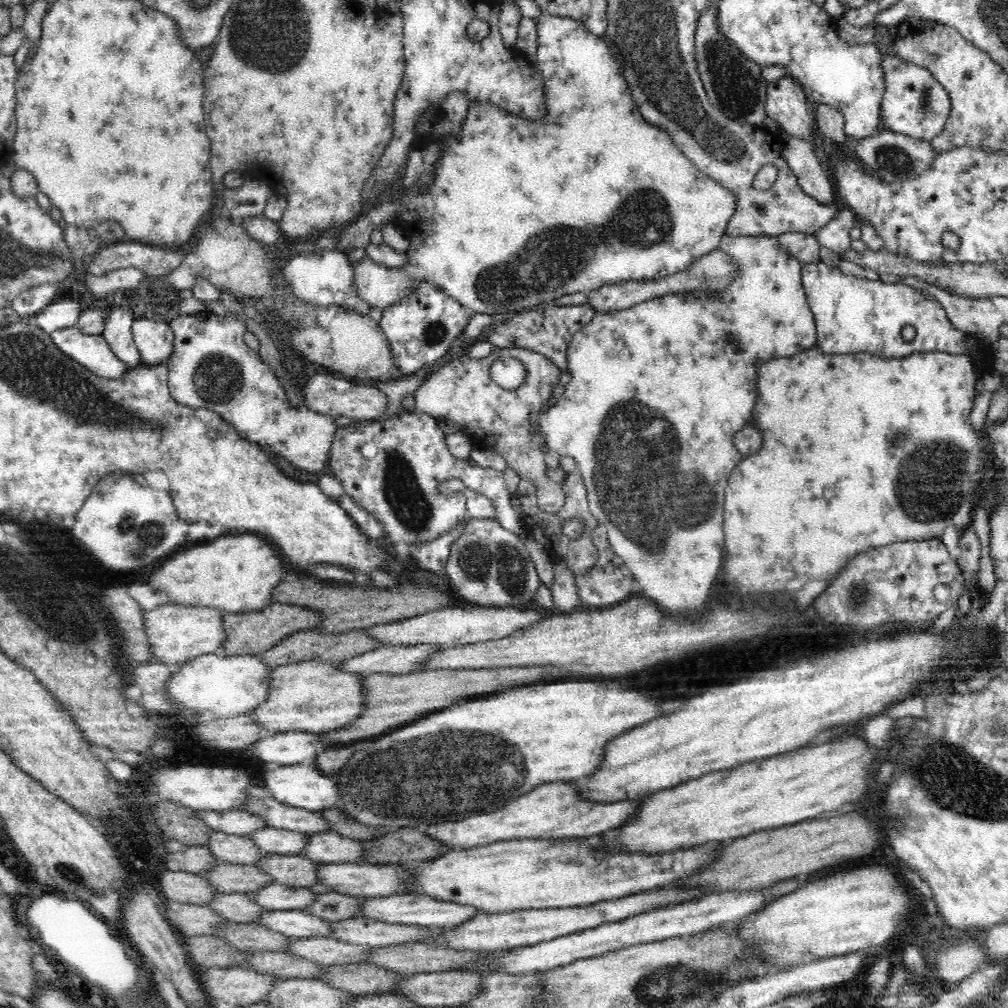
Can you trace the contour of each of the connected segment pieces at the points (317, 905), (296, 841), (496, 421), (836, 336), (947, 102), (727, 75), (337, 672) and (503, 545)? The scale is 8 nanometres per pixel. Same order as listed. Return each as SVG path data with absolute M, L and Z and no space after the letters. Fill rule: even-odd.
M336 891L317 894L314 904L304 911L324 921L344 921L358 917L360 906L369 898L366 896L346 896Z
M264 827L247 838L258 844L264 853L286 855L301 855L308 843L308 833L283 828Z
M524 348L496 349L483 358L474 359L464 354L448 361L427 378L414 396L420 412L432 415L437 422L450 420L460 425L461 433L471 439L474 448L496 449L505 458L508 468L515 470L521 479L535 484L539 507L544 512L555 513L565 504L562 483L548 477L545 448L533 444L531 438L537 429L533 416L547 406L554 388L560 385L562 374L543 354ZM502 357L513 357L524 364L526 380L516 390L501 388L491 378L492 363Z
M823 261L816 262L816 264L802 264L802 284L805 290L805 296L807 297L807 302L809 303L811 311L815 316L815 325L817 328L817 344L820 349L822 349L822 352L825 352L826 354L850 354L852 352L860 351L867 352L868 354L879 355L882 359L892 359L908 356L912 353L948 352L950 354L968 355L968 357L971 358L975 364L977 371L993 369L994 362L991 359L991 356L989 356L987 350L989 345L987 345L984 341L977 339L977 341L982 344L981 346L975 347L974 349L967 349L964 347L966 342L966 335L968 335L968 333L964 333L961 330L954 328L950 322L950 319L947 317L945 308L935 298L933 298L933 296L929 299L924 297L924 292L918 291L917 288L904 285L901 282L888 284L880 280L870 280L869 278L844 275L838 266L828 266Z
M882 54L885 72L885 93L881 100L882 128L902 133L912 138L931 141L944 128L951 111L951 100L946 89L923 66L904 62L895 54Z
M714 3L705 11L700 14L696 26L695 51L697 69L707 97L711 105L730 120L740 124L760 125L768 117L765 104L769 82L761 75L761 66L744 56L719 30L718 4Z
M322 660L274 666L269 680L268 698L256 706L252 714L265 733L326 733L341 729L354 722L363 709L362 679L362 674L344 672L335 663Z
M474 518L456 542L452 542L446 574L450 589L462 601L488 608L525 608L534 605L541 584L534 566L519 534L506 530L493 518Z

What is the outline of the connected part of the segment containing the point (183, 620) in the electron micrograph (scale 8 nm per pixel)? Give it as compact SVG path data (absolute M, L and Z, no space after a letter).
M166 603L154 610L143 612L145 631L149 645L152 647L152 657L158 663L182 665L191 658L220 652L226 640L226 631L223 625L224 610L208 608L207 606L182 606Z

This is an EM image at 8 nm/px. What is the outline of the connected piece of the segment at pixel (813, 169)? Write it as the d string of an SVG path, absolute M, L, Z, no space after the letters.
M788 138L780 146L789 169L796 175L800 188L808 196L824 204L836 204L835 185L829 171L813 146L803 138Z

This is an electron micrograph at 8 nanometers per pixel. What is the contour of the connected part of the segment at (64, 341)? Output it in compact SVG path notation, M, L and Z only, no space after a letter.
M74 325L52 332L51 339L66 356L98 377L120 380L132 370L116 358L103 334L87 335Z

